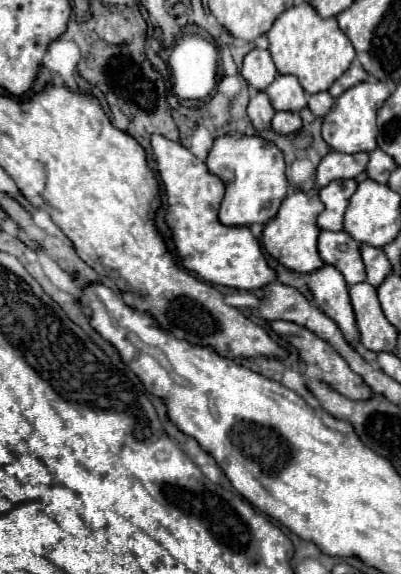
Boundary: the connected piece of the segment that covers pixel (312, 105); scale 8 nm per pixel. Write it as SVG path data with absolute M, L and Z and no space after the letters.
M321 91L309 97L309 109L313 111L315 117L325 117L331 107L333 107L333 97L327 91Z

